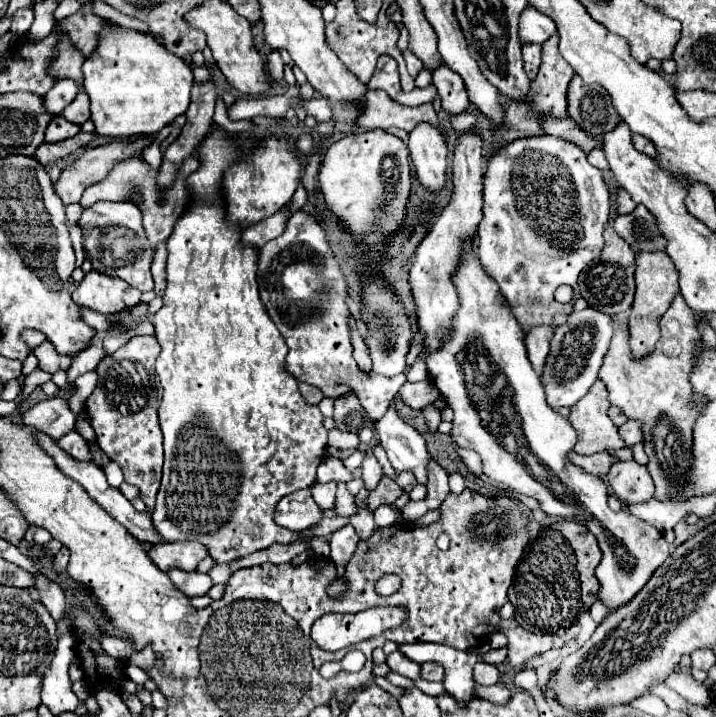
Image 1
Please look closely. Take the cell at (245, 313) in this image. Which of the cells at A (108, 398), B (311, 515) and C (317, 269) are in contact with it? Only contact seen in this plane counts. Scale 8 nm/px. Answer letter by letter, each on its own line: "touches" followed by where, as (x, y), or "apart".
A: touches (159, 382)
B: touches (277, 504)
C: touches (273, 320)

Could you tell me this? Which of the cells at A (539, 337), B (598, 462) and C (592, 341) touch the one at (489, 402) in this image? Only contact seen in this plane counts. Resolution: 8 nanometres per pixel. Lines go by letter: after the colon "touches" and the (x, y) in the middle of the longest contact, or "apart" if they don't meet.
A: touches (529, 359)
B: touches (585, 468)
C: touches (545, 395)

